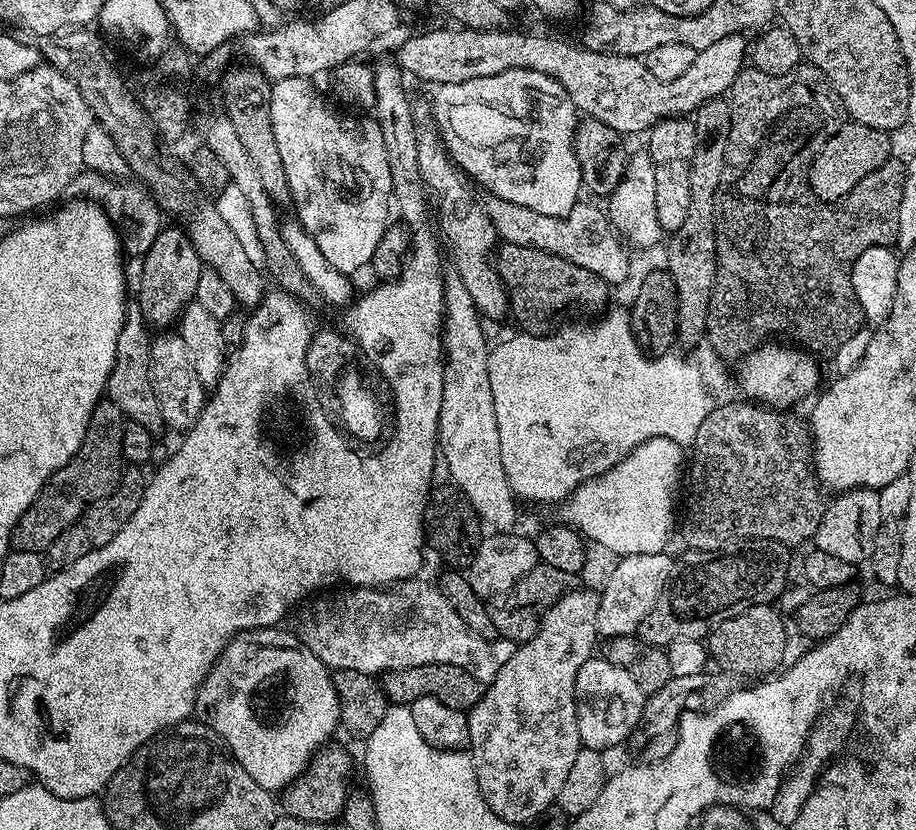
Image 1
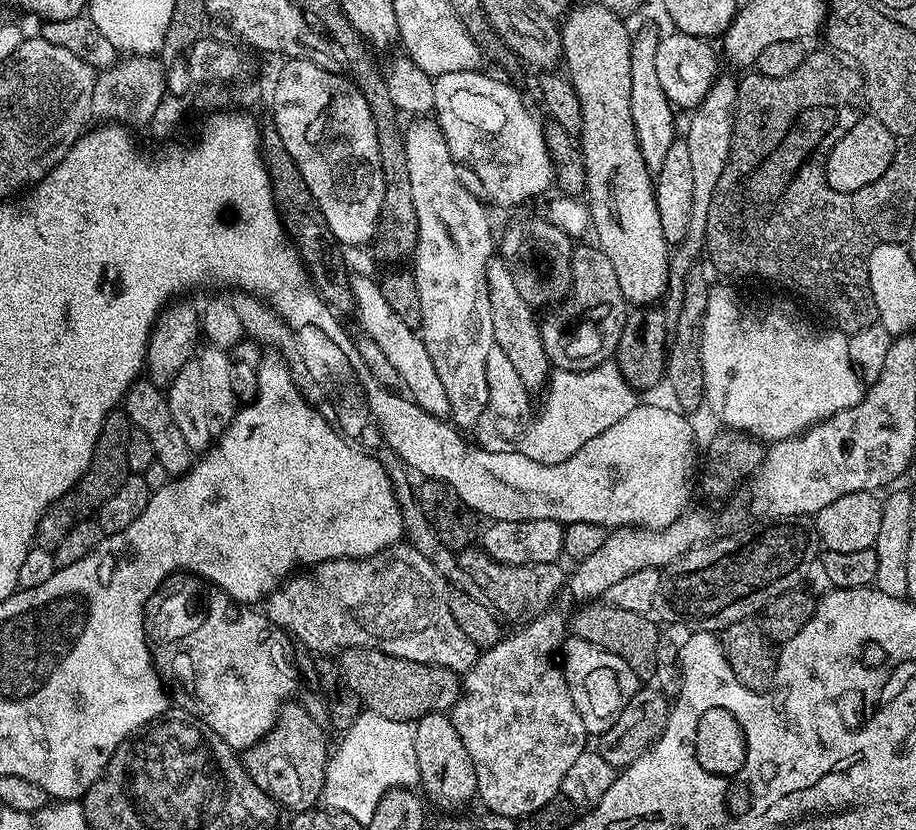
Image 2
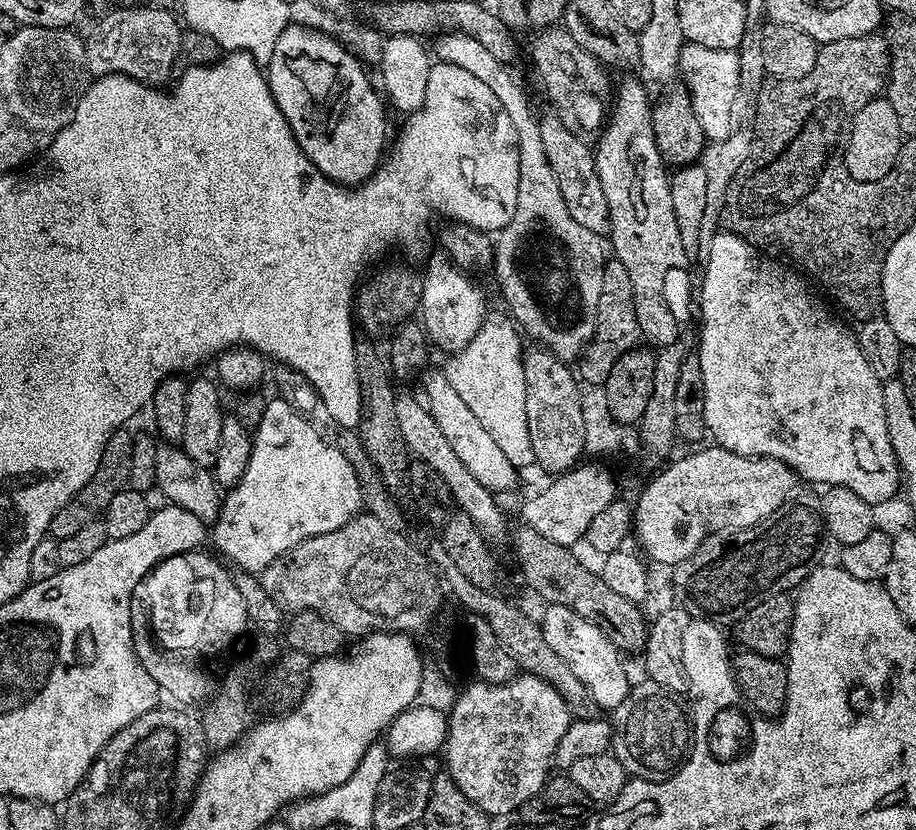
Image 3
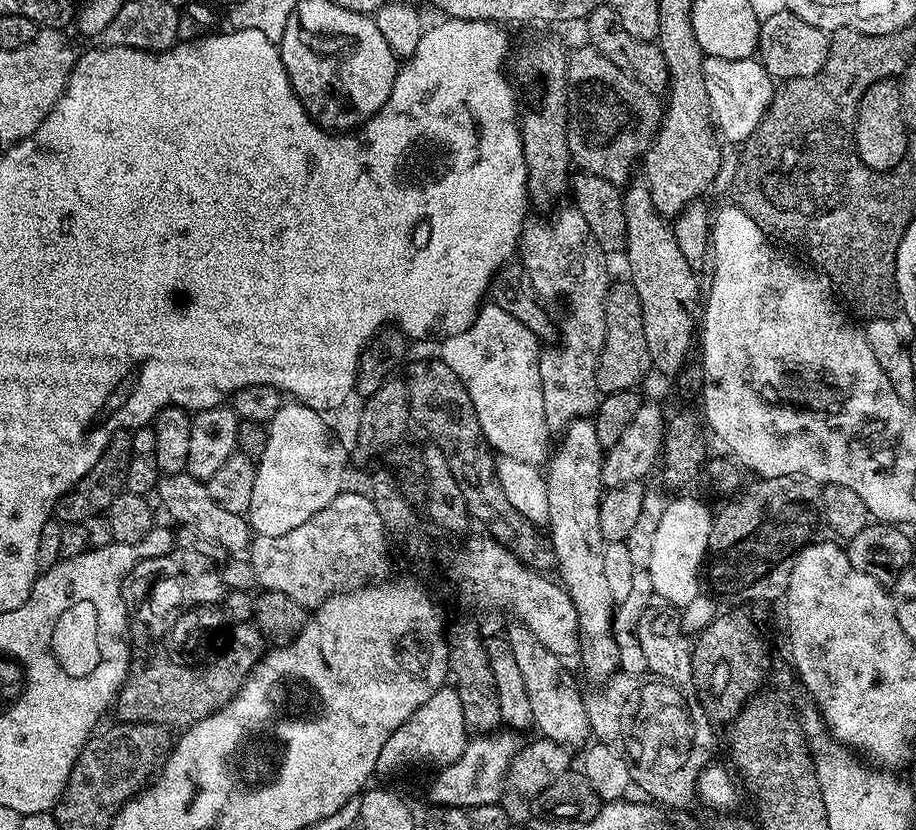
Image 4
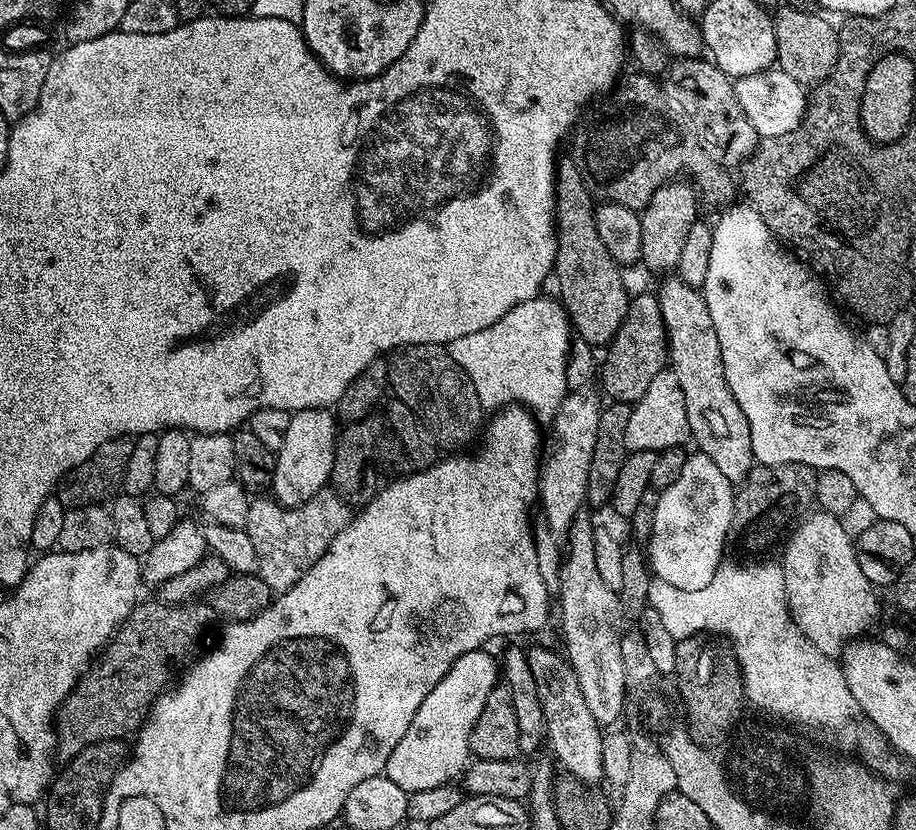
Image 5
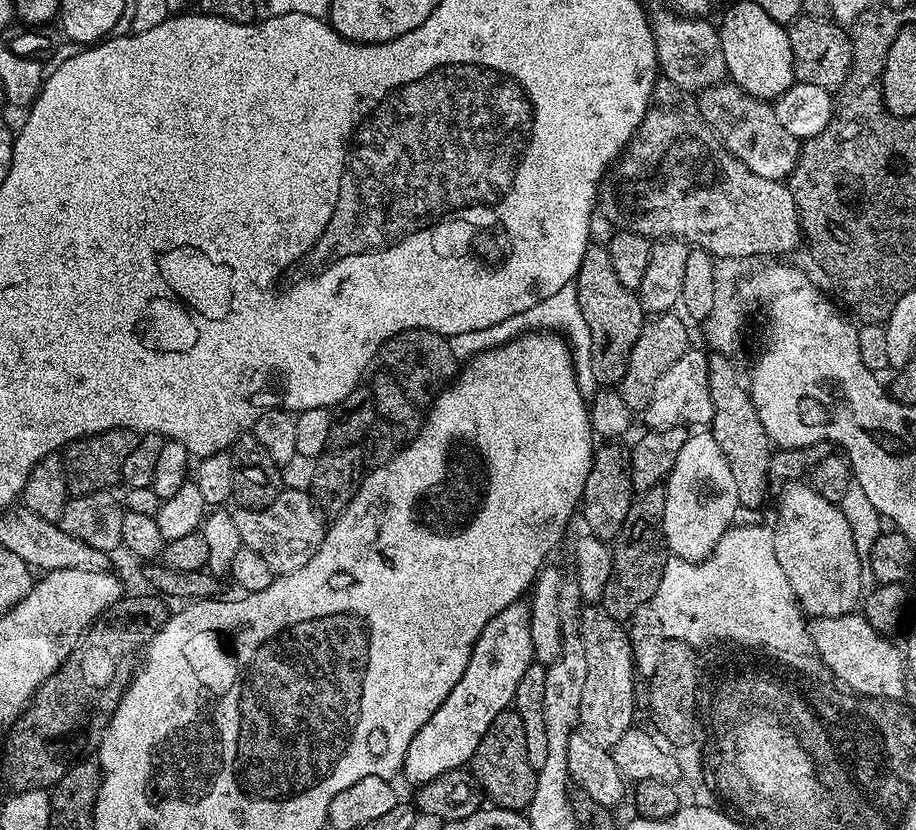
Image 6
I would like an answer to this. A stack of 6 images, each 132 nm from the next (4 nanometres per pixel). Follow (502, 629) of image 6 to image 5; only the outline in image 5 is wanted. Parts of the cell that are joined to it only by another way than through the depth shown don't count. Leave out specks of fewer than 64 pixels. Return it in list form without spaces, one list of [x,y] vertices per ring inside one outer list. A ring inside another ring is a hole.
[[[488,650],[468,652],[446,670],[442,682],[426,694],[422,706],[418,706],[418,714],[414,714],[414,722],[410,722],[406,734],[402,734],[402,742],[394,746],[394,754],[386,762],[383,775],[388,776],[391,782],[400,786],[402,790],[411,794],[418,790],[434,790],[434,786],[453,783],[463,773],[470,763],[470,734],[478,722],[478,714],[482,714],[482,706],[486,706],[486,698],[490,690],[494,690],[498,683],[498,660],[488,653]]]

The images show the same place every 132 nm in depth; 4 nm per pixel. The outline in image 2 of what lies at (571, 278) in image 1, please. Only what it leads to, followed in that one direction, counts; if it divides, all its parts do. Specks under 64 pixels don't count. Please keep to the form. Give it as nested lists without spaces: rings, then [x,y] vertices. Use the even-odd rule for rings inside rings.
[[[577,243],[572,249],[572,289],[540,324],[549,365],[562,372],[585,372],[609,363],[616,355],[629,311],[610,258],[595,243]]]

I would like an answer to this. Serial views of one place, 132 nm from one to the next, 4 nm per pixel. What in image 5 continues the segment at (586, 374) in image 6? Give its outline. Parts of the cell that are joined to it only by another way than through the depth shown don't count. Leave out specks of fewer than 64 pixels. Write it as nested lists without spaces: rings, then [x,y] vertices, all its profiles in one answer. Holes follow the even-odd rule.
[[[541,294],[534,300],[527,300],[514,310],[502,314],[494,326],[486,326],[486,330],[477,330],[474,334],[465,334],[463,338],[454,338],[446,347],[455,361],[459,361],[466,370],[470,382],[474,382],[474,390],[478,390],[480,405],[485,410],[499,410],[509,406],[523,406],[533,413],[537,421],[555,421],[560,403],[569,391],[570,364],[568,368],[568,343],[574,340],[574,329],[559,299],[547,300]]]

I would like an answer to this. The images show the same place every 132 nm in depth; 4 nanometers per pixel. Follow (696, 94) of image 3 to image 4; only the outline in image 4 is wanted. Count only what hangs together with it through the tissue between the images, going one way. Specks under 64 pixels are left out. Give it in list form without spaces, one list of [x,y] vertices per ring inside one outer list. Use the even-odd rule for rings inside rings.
[[[707,57],[702,66],[702,78],[706,82],[706,94],[711,119],[718,129],[721,137],[728,136],[728,140],[736,146],[743,145],[748,137],[754,134],[754,130],[764,121],[764,115],[772,104],[772,97],[776,95],[777,85],[774,78],[764,69],[759,59],[735,60],[734,58]]]

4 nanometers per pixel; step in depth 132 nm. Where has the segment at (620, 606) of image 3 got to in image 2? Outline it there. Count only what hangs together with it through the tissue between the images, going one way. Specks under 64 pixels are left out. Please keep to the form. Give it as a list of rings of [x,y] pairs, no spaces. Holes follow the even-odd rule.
[[[584,602],[577,608],[580,609],[570,616],[571,635],[594,642],[594,646],[610,650],[610,654],[618,654],[618,658],[622,658],[622,662],[634,670],[637,681],[648,682],[655,677],[660,628],[651,615],[634,610],[618,610],[607,602]]]

